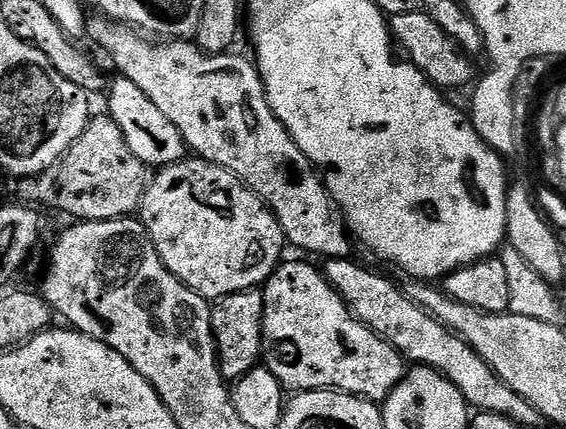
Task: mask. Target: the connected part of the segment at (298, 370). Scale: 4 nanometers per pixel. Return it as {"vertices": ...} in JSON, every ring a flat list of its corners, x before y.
{"vertices":[[282,261,281,265,273,271,273,275,270,276,268,282,265,283,263,293,265,296,265,307,263,308,263,340,265,341,264,349,267,351,263,358,263,365,277,377,279,384,286,391,341,390,344,394,353,394,357,398,366,398,368,402,381,404,384,403,393,389,401,382,402,378,405,377,407,363,399,351,391,344,384,342,374,330,367,328,356,318,352,310,350,310,349,305,341,299,341,293,325,279,324,273,322,273,318,267,316,270,309,262]]}

